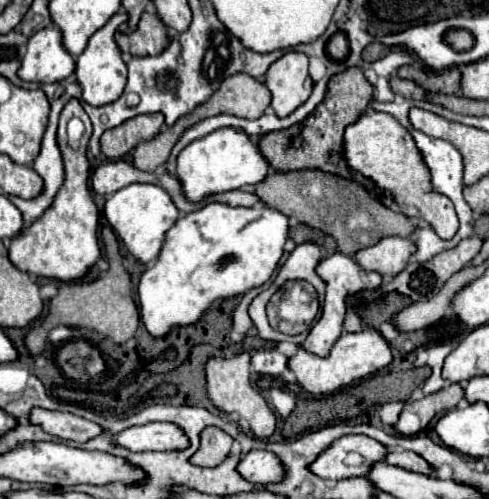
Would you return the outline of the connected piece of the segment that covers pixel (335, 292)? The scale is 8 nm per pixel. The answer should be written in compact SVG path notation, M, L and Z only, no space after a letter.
M332 254L324 260L320 260L318 268L316 268L318 276L324 280L326 284L326 296L324 296L324 306L322 306L322 316L320 320L316 322L316 326L310 330L308 338L304 340L304 348L316 356L326 356L332 348L332 344L340 338L342 334L342 320L346 316L346 296L354 294L354 292L360 292L360 290L366 290L366 288L378 288L380 282L382 282L382 276L378 272L368 272L364 270L352 256L346 256L346 254Z

